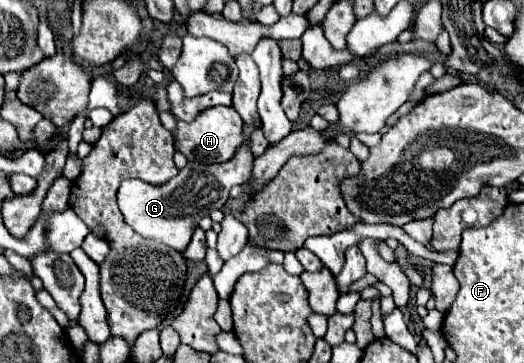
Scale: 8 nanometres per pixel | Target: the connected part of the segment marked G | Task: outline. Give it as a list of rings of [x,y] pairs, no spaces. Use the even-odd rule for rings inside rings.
[[[248,141],[236,151],[234,159],[222,165],[200,165],[186,163],[180,173],[164,183],[162,187],[152,187],[150,183],[142,183],[138,179],[126,179],[118,189],[118,207],[124,215],[124,221],[142,237],[156,239],[164,245],[174,247],[176,251],[184,251],[192,239],[198,221],[210,215],[214,209],[224,209],[228,201],[228,193],[234,185],[242,185],[250,179],[254,157],[248,151]]]

